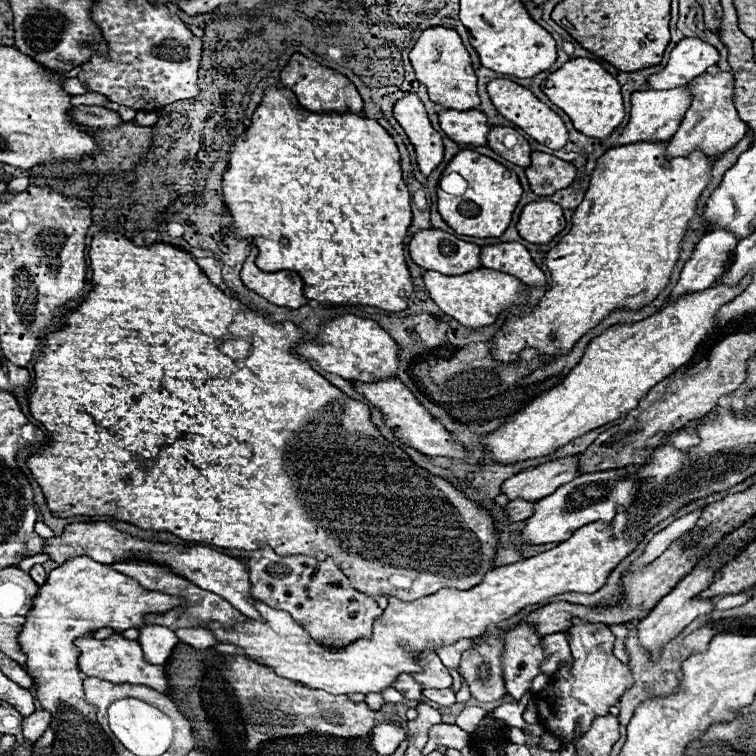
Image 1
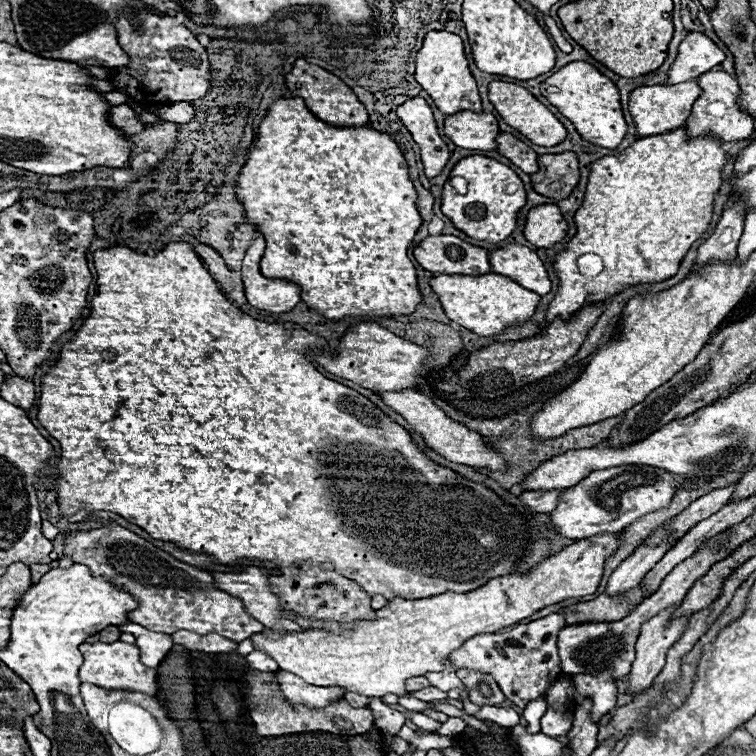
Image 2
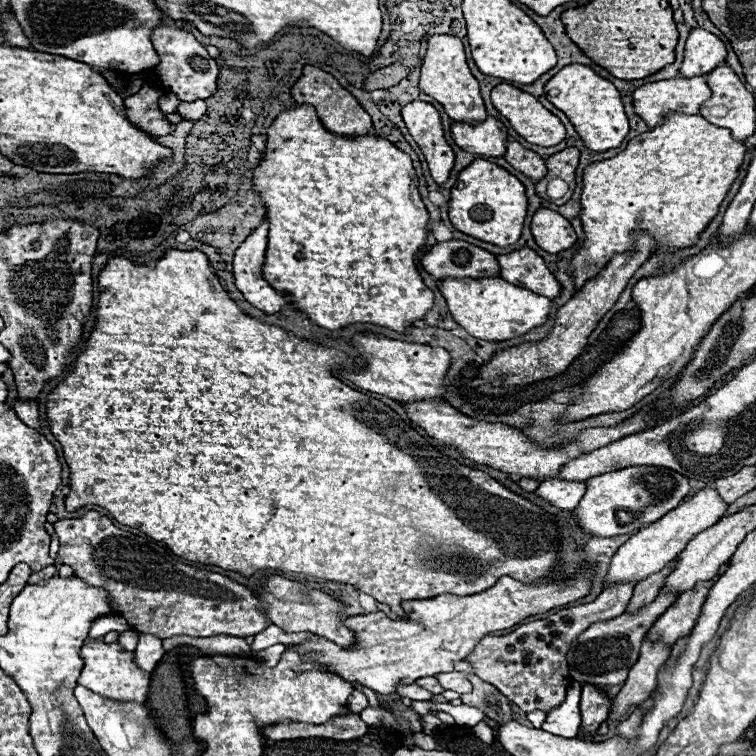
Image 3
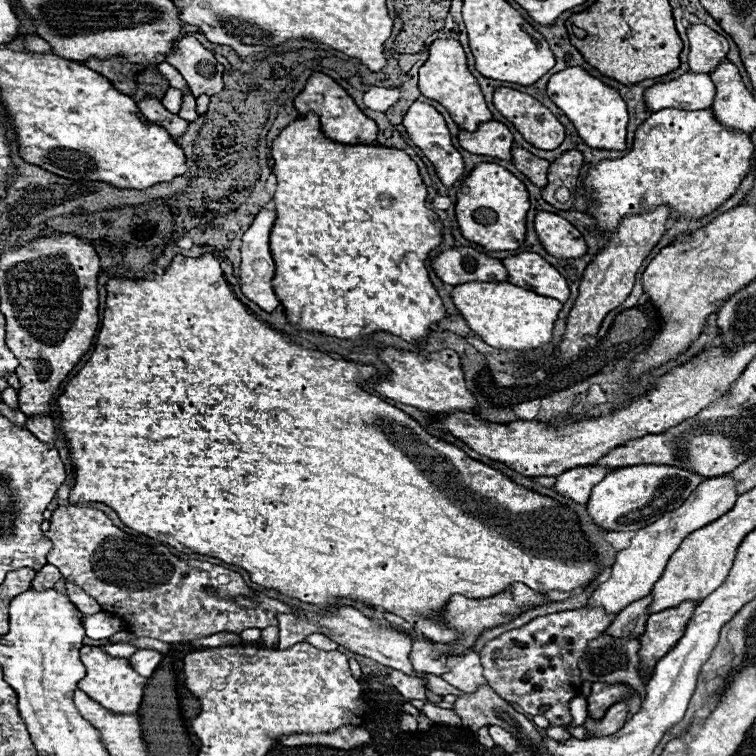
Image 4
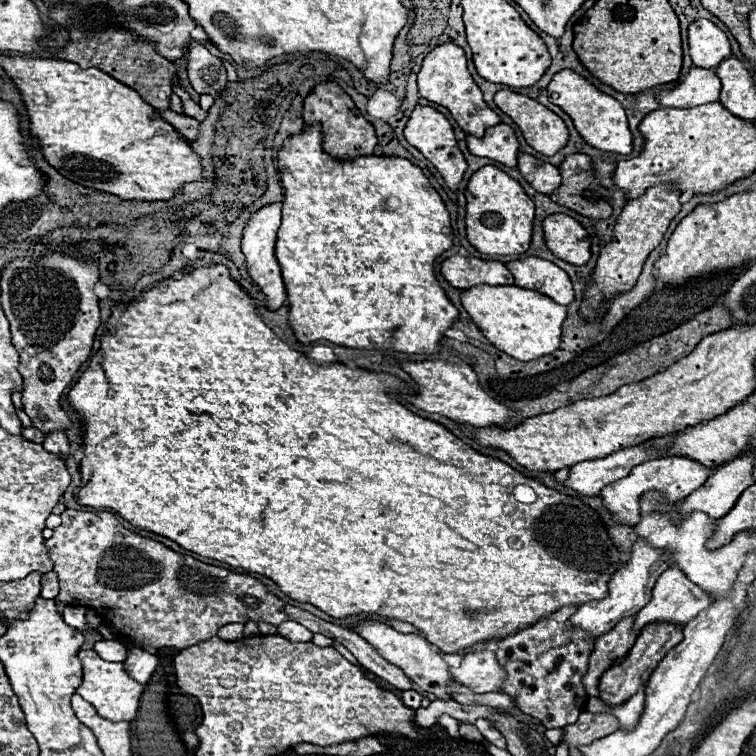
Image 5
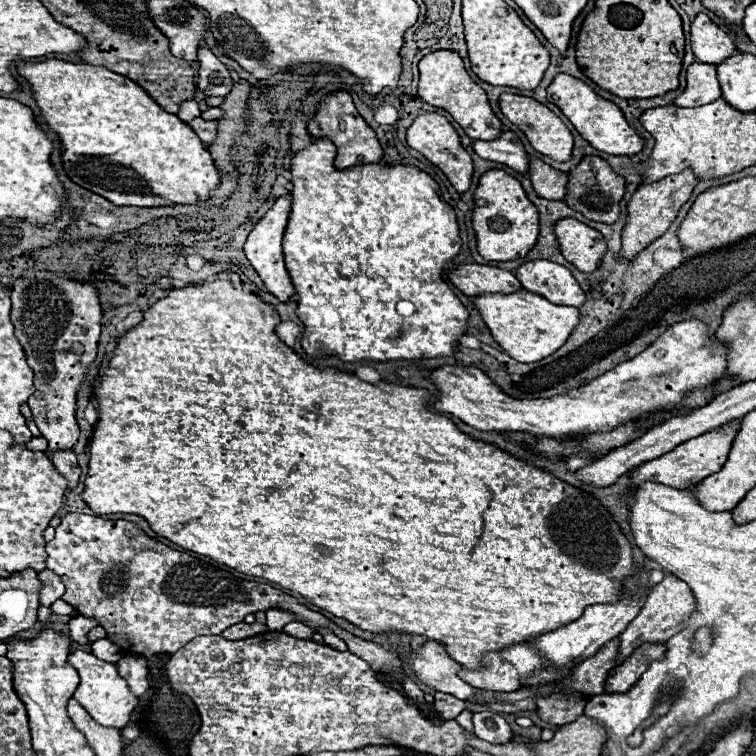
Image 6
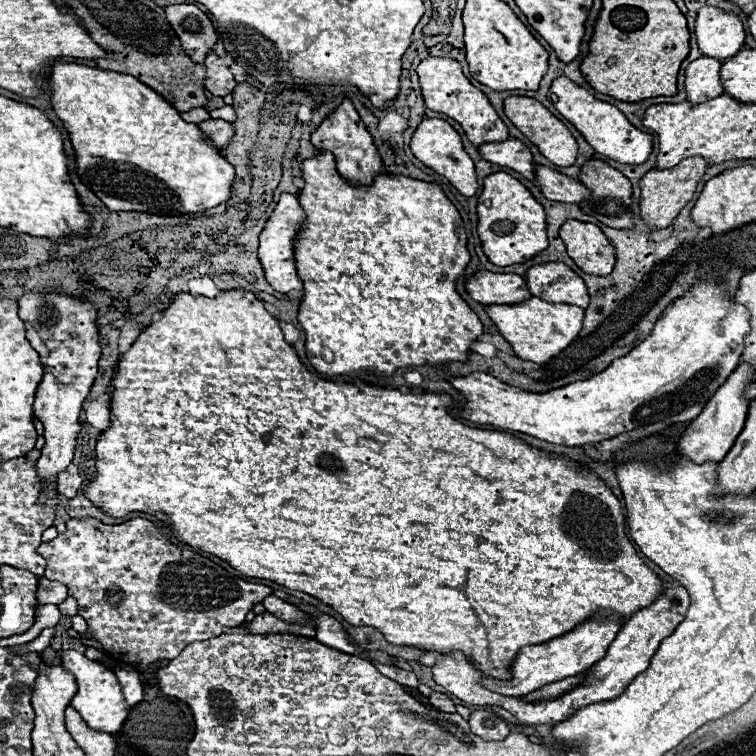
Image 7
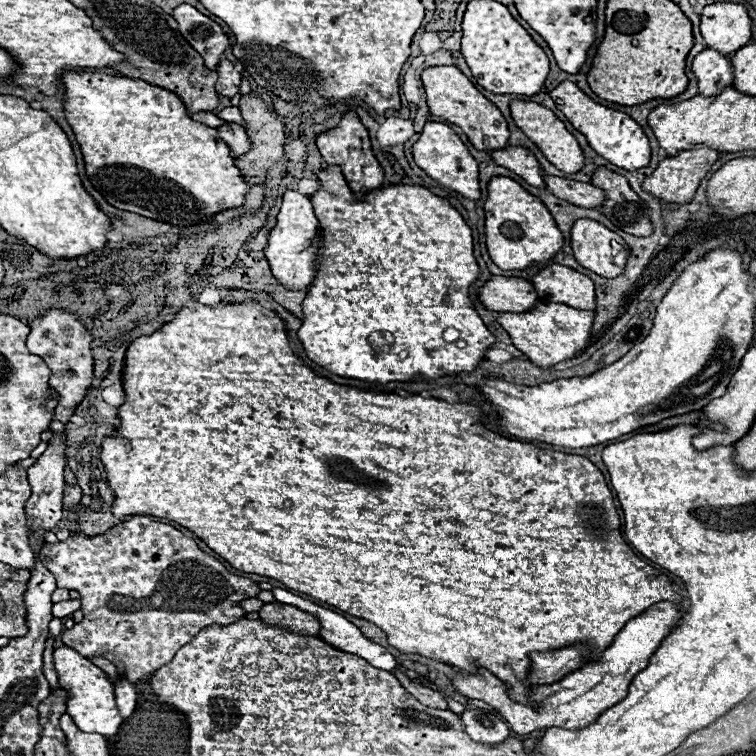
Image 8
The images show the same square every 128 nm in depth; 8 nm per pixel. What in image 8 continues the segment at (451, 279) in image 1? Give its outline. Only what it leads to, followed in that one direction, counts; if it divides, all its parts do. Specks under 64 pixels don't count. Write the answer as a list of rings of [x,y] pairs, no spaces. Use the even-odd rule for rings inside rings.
[[[538,302],[528,312],[500,312],[498,324],[510,334],[512,344],[536,366],[554,366],[558,362],[576,358],[590,344],[590,330],[594,322],[592,310],[576,310],[566,304]]]

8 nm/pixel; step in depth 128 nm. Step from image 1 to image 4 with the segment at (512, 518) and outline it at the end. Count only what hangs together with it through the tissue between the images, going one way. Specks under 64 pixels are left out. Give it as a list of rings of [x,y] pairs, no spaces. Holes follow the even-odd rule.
[[[584,466],[584,468],[572,468],[570,472],[564,472],[562,476],[558,476],[556,478],[556,484],[554,484],[554,490],[558,492],[558,494],[562,494],[562,496],[566,496],[566,498],[570,498],[570,500],[574,500],[576,504],[586,504],[586,500],[588,500],[588,496],[590,496],[590,492],[592,492],[592,488],[602,480],[602,476],[606,476],[608,472],[612,472],[612,470],[608,470],[608,468],[602,468],[602,466]]]

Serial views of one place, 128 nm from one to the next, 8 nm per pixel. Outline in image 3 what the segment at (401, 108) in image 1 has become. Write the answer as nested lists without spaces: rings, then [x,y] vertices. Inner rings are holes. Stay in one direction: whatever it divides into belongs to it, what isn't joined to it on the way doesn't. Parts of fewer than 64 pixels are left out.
[[[414,100],[402,108],[402,118],[416,144],[422,148],[432,178],[442,184],[454,166],[454,152],[444,140],[438,110],[422,100]]]

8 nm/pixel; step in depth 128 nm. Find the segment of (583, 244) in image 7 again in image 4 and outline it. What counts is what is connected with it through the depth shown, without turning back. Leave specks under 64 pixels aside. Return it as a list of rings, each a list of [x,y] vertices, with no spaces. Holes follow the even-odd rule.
[[[538,212],[536,234],[542,248],[556,258],[578,258],[586,252],[582,234],[566,218],[558,214]]]

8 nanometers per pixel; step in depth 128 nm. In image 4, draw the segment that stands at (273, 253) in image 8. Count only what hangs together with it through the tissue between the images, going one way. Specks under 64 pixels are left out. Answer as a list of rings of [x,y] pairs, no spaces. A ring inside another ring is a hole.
[[[262,208],[260,214],[256,216],[256,220],[252,222],[252,226],[244,232],[242,236],[242,262],[240,262],[240,288],[244,292],[246,298],[250,298],[254,304],[258,304],[264,312],[272,312],[280,306],[278,296],[272,290],[272,276],[274,276],[274,262],[270,256],[270,248],[268,248],[268,236],[270,230],[274,226],[276,214],[272,210]]]

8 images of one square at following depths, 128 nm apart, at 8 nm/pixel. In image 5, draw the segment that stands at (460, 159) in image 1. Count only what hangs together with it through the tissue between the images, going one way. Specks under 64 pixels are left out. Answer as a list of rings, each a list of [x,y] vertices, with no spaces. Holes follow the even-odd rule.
[[[482,166],[476,170],[466,188],[466,234],[470,244],[482,254],[524,254],[532,240],[532,220],[534,204],[514,178],[496,166]]]

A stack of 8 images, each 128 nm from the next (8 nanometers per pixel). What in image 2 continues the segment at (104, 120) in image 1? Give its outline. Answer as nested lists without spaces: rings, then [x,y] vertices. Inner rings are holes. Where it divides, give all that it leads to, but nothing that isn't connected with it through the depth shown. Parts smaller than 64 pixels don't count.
[[[126,104],[112,106],[110,112],[108,112],[108,122],[114,128],[118,128],[120,132],[124,132],[124,134],[140,132],[144,128],[144,124],[138,120],[138,114],[130,106],[126,106]]]

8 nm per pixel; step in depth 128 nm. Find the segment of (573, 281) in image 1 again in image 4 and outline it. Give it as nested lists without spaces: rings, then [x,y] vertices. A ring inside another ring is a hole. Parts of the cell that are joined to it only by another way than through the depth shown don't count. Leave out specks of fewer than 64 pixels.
[[[678,108],[658,110],[650,118],[646,118],[646,122],[636,130],[632,150],[624,158],[602,160],[600,164],[590,168],[588,176],[584,178],[584,198],[586,202],[590,202],[586,212],[596,220],[606,240],[616,232],[624,216],[646,214],[662,204],[670,208],[670,216],[674,220],[676,218],[700,220],[706,214],[714,212],[722,202],[726,202],[736,192],[742,178],[750,172],[752,152],[754,144],[750,142],[750,136],[742,132],[734,134],[724,126],[720,126],[714,120],[712,110],[678,110]]]

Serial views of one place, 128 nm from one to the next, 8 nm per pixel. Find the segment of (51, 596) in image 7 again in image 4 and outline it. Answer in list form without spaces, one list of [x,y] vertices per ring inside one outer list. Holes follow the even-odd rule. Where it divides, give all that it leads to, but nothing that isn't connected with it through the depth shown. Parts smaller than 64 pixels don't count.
[[[46,564],[46,568],[42,568],[42,570],[36,572],[36,578],[32,580],[32,588],[36,588],[36,590],[54,588],[58,580],[60,580],[60,572],[58,572],[58,568],[54,568],[52,564]]]

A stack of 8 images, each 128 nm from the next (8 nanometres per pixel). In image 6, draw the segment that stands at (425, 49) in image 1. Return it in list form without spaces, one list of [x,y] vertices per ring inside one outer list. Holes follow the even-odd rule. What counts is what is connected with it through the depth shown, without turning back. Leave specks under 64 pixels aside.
[[[436,50],[426,54],[420,64],[420,82],[418,82],[418,96],[438,108],[444,108],[452,114],[452,118],[464,128],[464,132],[472,140],[492,140],[502,132],[502,122],[494,116],[486,92],[468,76],[462,58],[458,52],[452,50]]]

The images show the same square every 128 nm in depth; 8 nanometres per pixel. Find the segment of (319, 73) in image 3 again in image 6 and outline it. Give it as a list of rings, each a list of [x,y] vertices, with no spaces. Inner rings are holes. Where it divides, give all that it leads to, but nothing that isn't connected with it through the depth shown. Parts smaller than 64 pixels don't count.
[[[338,90],[328,94],[318,106],[316,112],[312,116],[312,120],[308,120],[308,132],[316,138],[330,138],[336,146],[336,158],[334,164],[344,170],[350,166],[358,166],[358,164],[370,164],[370,162],[378,162],[382,156],[382,148],[378,144],[376,132],[364,122],[364,118],[358,114],[352,98],[348,92]]]

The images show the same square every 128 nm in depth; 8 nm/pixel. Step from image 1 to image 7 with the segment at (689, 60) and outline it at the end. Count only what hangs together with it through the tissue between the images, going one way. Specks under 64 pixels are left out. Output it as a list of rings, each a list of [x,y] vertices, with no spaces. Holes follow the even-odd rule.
[[[700,8],[698,10],[696,40],[698,40],[698,48],[700,48],[702,56],[714,56],[718,60],[732,58],[736,52],[740,52],[744,38],[746,38],[746,34],[744,34],[742,22],[738,20],[736,14],[724,12],[724,10],[718,10],[718,8]]]

